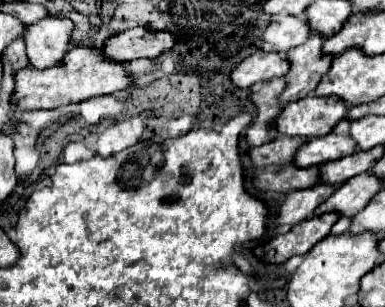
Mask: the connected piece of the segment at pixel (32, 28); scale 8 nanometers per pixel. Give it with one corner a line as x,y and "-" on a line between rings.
43,18
25,28
23,40
33,68
49,68
61,62
67,52
73,22
69,18

